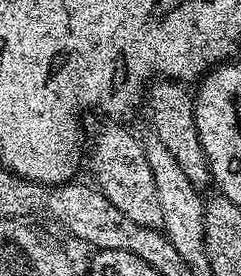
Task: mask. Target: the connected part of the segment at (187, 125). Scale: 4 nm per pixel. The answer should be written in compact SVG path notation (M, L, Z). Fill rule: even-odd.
M158 77L156 80L150 81L147 86L147 106L149 102L149 114L153 117L153 122L157 125L156 141L163 144L163 148L167 148L167 152L171 152L171 156L175 156L175 160L179 160L179 168L183 168L187 180L191 180L191 184L198 188L204 188L210 185L211 175L209 172L209 161L203 152L203 144L199 140L199 132L195 124L195 112L193 104L195 101L191 90L188 90L186 83L181 80L171 78Z

